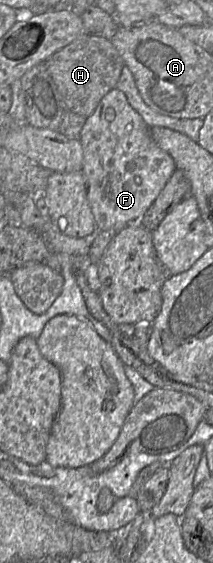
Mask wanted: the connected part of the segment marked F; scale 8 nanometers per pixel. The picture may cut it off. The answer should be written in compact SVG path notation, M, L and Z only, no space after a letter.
M117 87L110 90L95 111L86 118L79 140L83 148L82 171L86 180L87 198L98 231L120 231L132 223L138 223L177 170L173 158L152 140L150 127Z

